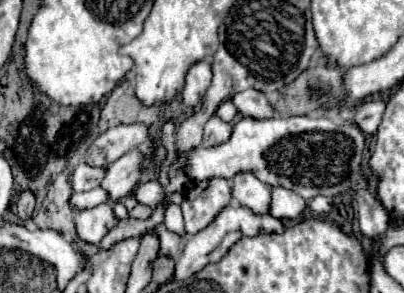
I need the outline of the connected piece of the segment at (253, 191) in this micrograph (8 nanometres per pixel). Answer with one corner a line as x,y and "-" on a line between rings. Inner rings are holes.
250,172
236,174
232,178
232,196
238,204
250,208
254,214
268,214
270,212
270,188
254,178

